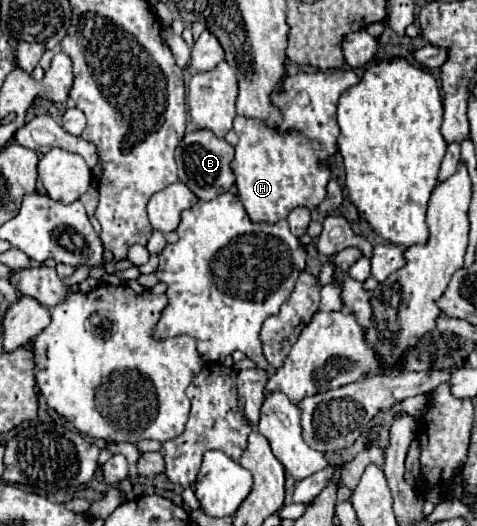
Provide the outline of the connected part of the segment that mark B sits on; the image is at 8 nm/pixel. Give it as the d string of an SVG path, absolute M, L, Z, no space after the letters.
M201 128L187 132L179 146L175 148L175 160L179 166L179 180L199 198L199 200L211 200L235 184L235 174L231 170L231 160L233 160L233 146L217 138L211 130Z

